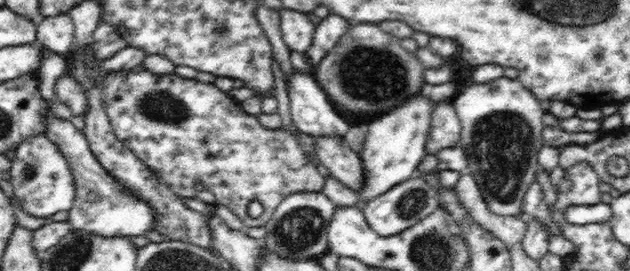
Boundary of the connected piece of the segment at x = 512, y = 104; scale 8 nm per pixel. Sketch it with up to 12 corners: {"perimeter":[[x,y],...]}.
{"perimeter":[[519,80],[451,100],[468,172],[495,216],[540,171],[543,116]]}

